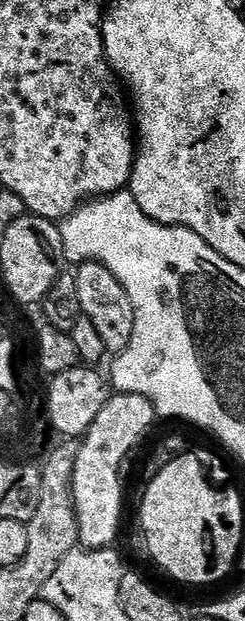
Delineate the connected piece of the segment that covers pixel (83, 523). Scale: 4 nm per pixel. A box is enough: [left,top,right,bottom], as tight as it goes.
[74,393,156,551]

